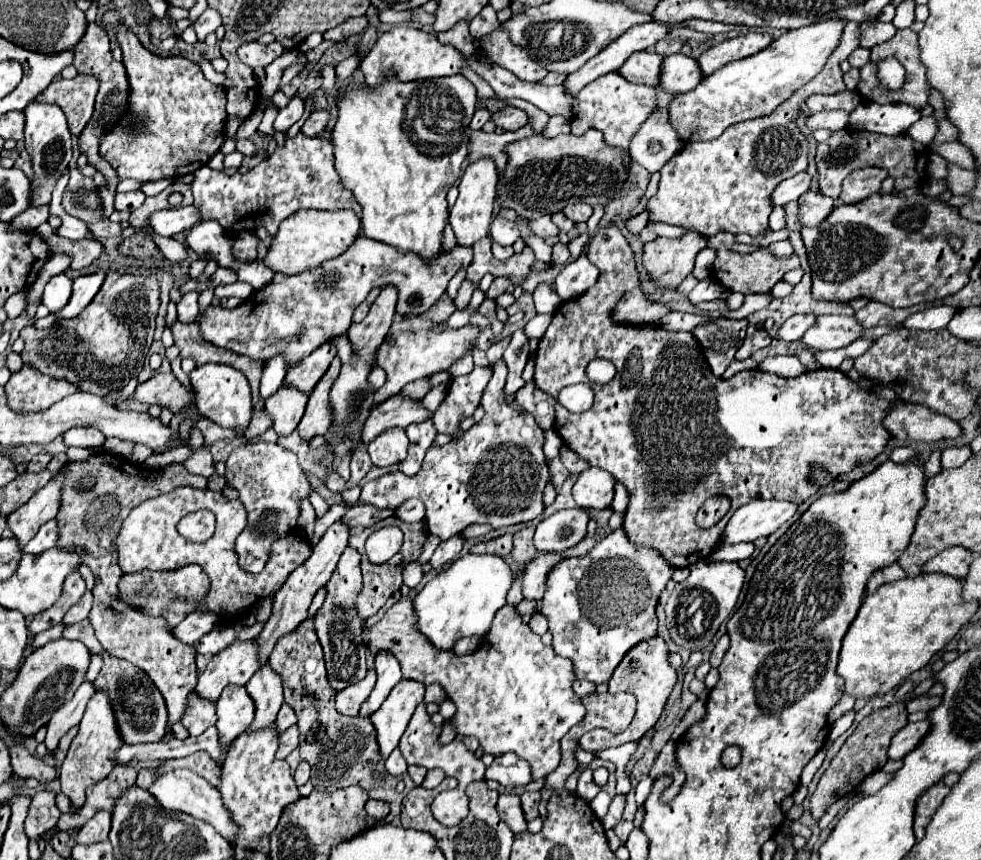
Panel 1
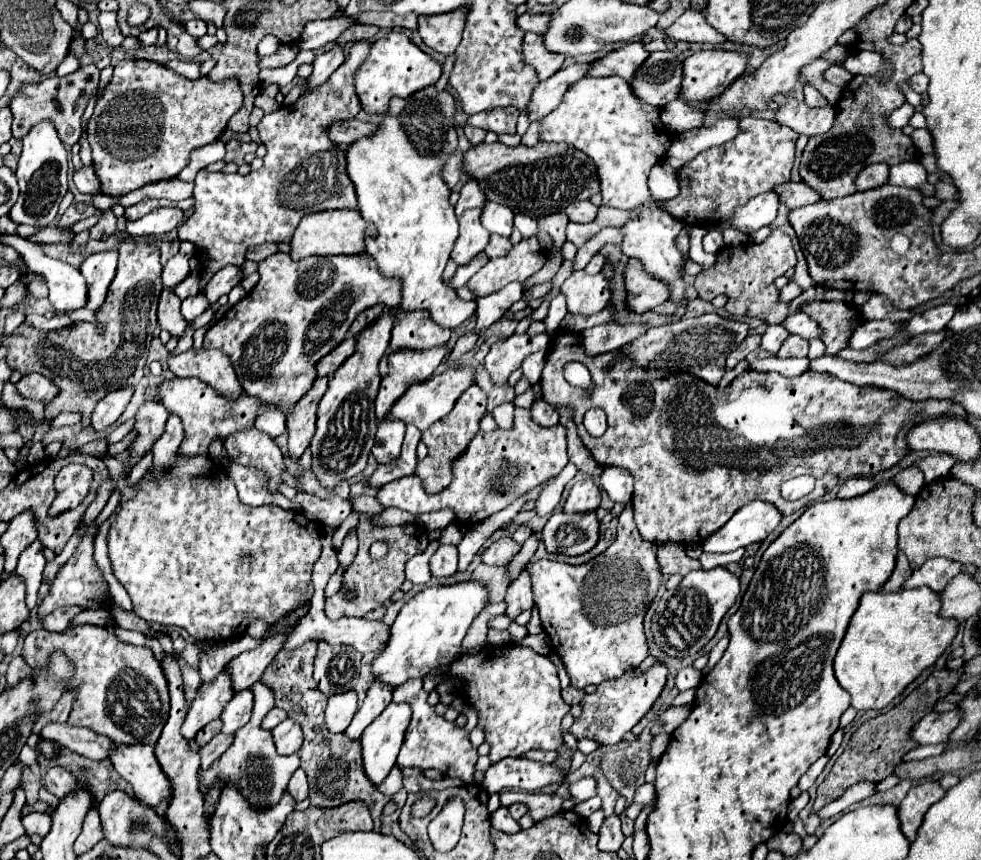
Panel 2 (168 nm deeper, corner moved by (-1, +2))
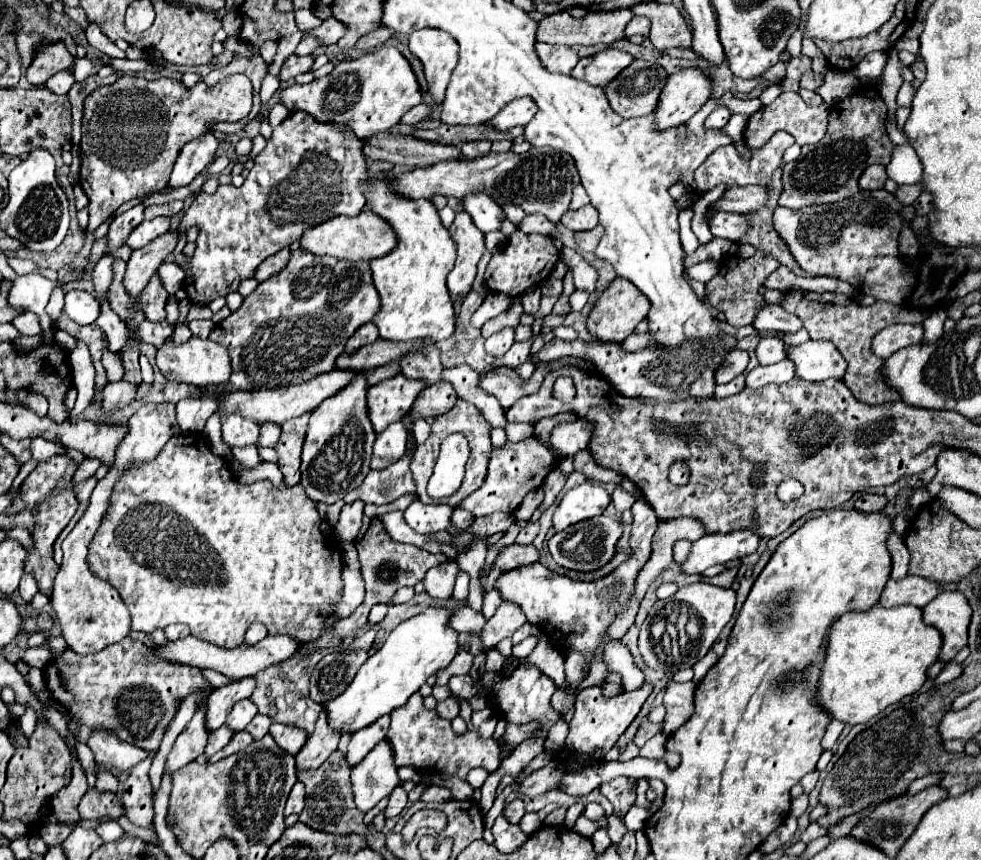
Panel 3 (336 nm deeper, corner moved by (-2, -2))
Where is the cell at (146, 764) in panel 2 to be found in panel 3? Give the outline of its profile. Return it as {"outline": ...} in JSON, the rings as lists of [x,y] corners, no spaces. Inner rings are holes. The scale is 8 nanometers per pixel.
{"outline":[[[102,726],[92,728],[92,734],[88,736],[86,744],[92,750],[96,764],[106,768],[112,766],[116,770],[128,770],[140,760],[144,760],[144,756],[148,756],[148,752],[120,740],[116,734],[104,730]]]}

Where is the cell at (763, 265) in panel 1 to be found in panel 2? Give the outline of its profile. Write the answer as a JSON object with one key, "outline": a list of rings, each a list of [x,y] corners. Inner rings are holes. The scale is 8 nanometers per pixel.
{"outline":[[[781,230],[763,242],[740,246],[725,246],[716,255],[716,263],[709,272],[697,274],[695,290],[699,298],[713,300],[719,294],[727,294],[727,312],[737,316],[761,318],[767,324],[779,324],[787,318],[787,304],[779,304],[779,290],[773,286],[777,276],[783,276],[797,262],[796,252],[791,238]]]}

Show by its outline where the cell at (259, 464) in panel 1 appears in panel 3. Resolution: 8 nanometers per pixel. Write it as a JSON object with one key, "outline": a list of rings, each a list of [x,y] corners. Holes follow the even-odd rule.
{"outline":[[[238,414],[222,418],[222,438],[228,446],[248,446],[258,442],[260,426]]]}

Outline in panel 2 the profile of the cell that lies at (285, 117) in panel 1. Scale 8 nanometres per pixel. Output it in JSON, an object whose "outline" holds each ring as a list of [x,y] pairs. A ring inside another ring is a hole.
{"outline":[[[339,44],[333,50],[319,54],[313,62],[313,74],[307,78],[305,90],[313,90],[313,88],[321,86],[323,82],[327,82],[331,78],[331,74],[343,64],[343,60],[345,60],[345,56],[343,56],[343,48]]]}

